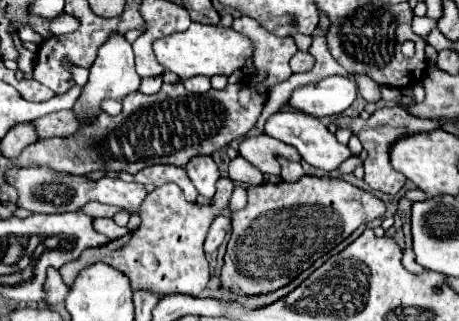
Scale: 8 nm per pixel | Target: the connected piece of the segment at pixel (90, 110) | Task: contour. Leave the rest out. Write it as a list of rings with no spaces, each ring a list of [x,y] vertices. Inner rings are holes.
[[[114,34],[98,50],[98,56],[96,56],[92,68],[90,68],[90,78],[88,78],[86,86],[82,88],[82,94],[72,108],[80,128],[86,128],[86,126],[94,124],[94,120],[102,114],[102,102],[104,100],[124,100],[130,92],[136,92],[138,86],[140,86],[140,76],[134,70],[132,46],[126,42],[124,36]]]

